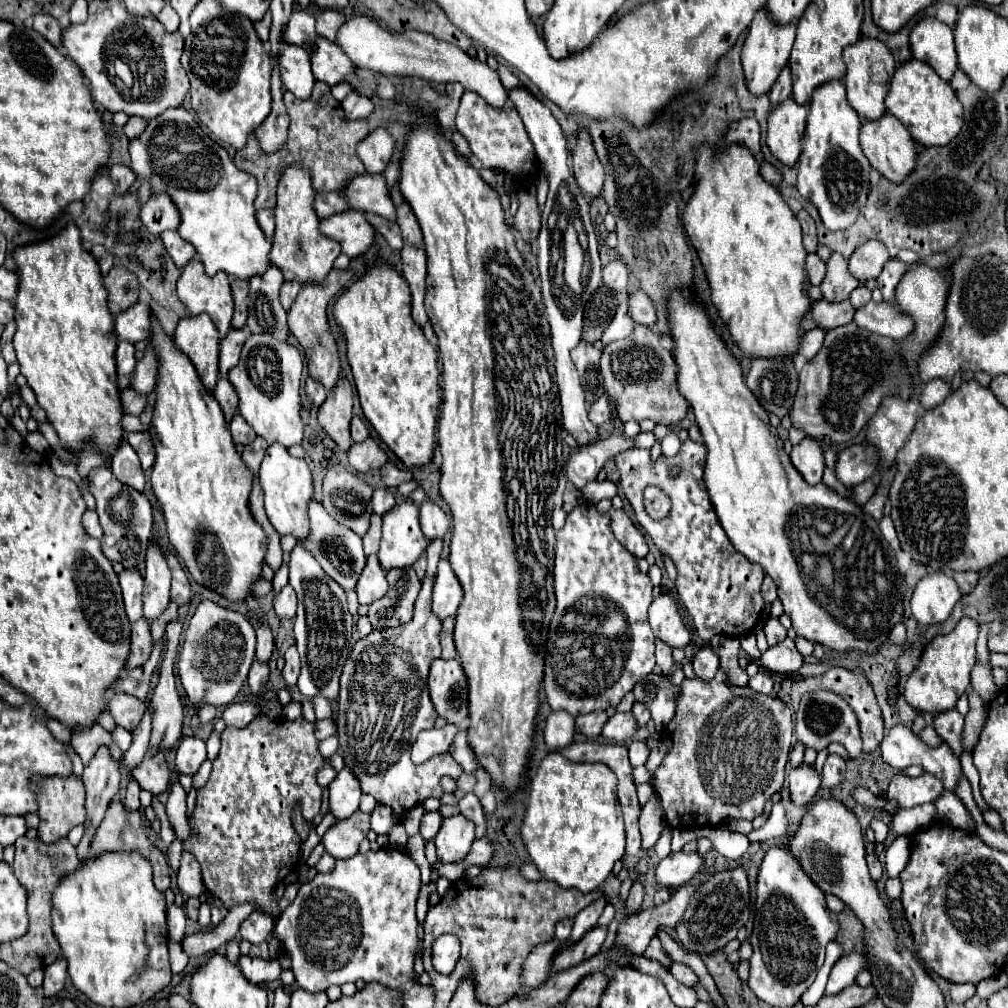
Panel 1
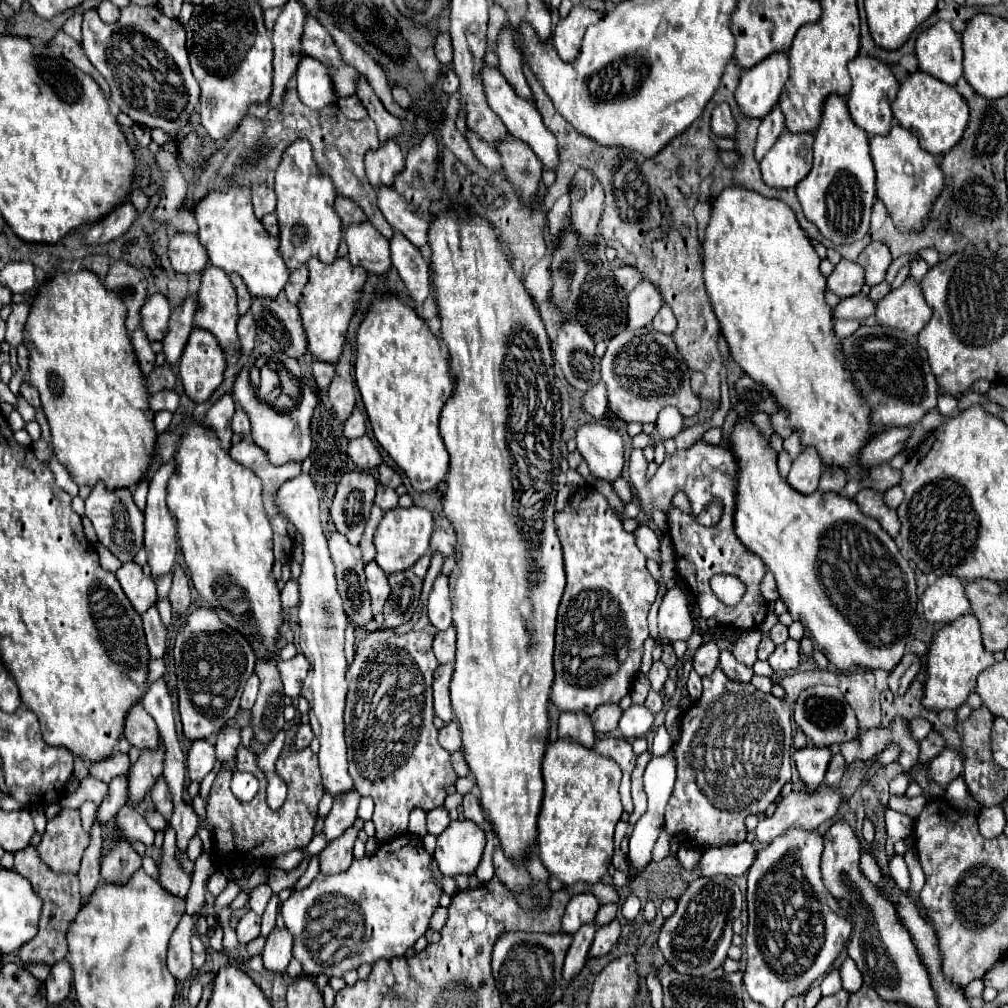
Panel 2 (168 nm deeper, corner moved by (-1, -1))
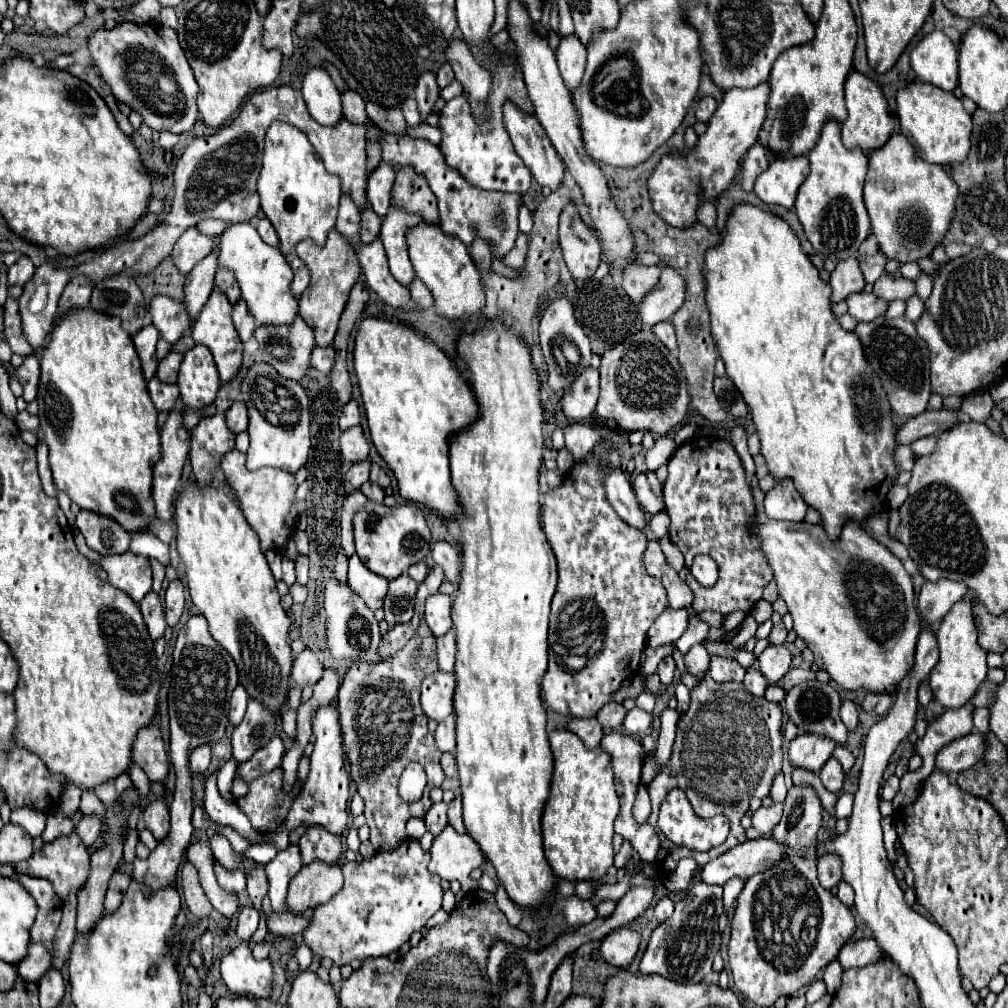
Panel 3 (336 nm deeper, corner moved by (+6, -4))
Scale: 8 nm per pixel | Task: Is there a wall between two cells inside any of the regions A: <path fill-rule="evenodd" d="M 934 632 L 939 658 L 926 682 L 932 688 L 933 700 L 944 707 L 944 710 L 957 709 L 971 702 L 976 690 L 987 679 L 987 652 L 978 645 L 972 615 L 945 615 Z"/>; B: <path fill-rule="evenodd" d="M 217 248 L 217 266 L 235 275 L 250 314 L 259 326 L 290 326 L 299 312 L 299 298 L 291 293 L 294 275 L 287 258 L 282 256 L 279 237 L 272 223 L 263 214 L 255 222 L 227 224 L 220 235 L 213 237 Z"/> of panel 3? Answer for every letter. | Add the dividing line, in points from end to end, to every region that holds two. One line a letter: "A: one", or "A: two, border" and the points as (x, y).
A: one
B: two, border (253, 222), (252, 224), (257, 233), (266, 242), (273, 246), (278, 246)

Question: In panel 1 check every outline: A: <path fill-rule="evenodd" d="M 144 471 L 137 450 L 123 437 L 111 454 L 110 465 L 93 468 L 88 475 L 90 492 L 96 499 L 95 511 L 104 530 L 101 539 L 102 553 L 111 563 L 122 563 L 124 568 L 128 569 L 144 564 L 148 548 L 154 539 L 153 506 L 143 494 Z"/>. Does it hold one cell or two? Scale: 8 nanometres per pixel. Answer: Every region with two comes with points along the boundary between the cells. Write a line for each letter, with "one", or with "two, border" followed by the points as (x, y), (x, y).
A: two, border (109, 466), (111, 471), (121, 481), (142, 492)

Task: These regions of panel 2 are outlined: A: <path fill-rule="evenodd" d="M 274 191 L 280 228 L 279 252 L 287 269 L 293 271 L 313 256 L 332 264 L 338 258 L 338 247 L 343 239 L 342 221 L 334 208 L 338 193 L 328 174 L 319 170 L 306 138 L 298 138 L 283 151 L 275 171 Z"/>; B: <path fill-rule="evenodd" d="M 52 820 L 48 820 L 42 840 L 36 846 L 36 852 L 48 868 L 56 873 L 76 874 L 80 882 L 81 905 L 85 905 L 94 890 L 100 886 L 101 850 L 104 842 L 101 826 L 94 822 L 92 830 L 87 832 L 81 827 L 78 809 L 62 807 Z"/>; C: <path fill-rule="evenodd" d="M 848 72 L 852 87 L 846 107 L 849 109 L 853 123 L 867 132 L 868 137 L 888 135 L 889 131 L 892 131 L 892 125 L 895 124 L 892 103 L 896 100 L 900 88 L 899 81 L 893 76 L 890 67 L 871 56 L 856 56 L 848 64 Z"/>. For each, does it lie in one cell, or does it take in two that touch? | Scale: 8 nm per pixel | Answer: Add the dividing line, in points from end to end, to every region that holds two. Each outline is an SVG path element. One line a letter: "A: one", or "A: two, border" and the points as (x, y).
A: one
B: two, border (90, 832), (89, 842), (82, 854), (76, 874)
C: one

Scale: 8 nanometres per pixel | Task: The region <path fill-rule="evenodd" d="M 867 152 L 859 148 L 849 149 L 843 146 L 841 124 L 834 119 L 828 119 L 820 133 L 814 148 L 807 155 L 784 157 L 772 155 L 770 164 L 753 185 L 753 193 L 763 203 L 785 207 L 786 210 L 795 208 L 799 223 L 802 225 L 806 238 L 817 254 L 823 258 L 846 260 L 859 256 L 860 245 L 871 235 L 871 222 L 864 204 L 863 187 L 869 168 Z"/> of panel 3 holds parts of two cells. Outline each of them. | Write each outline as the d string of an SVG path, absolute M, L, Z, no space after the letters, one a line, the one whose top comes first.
M828 119L814 148L807 153L810 173L798 188L793 208L806 238L823 258L846 260L859 256L860 245L871 235L863 187L869 168L867 152L843 146L841 124Z
M772 155L770 164L753 185L753 193L763 203L793 208L798 188L810 173L807 155L784 157Z

